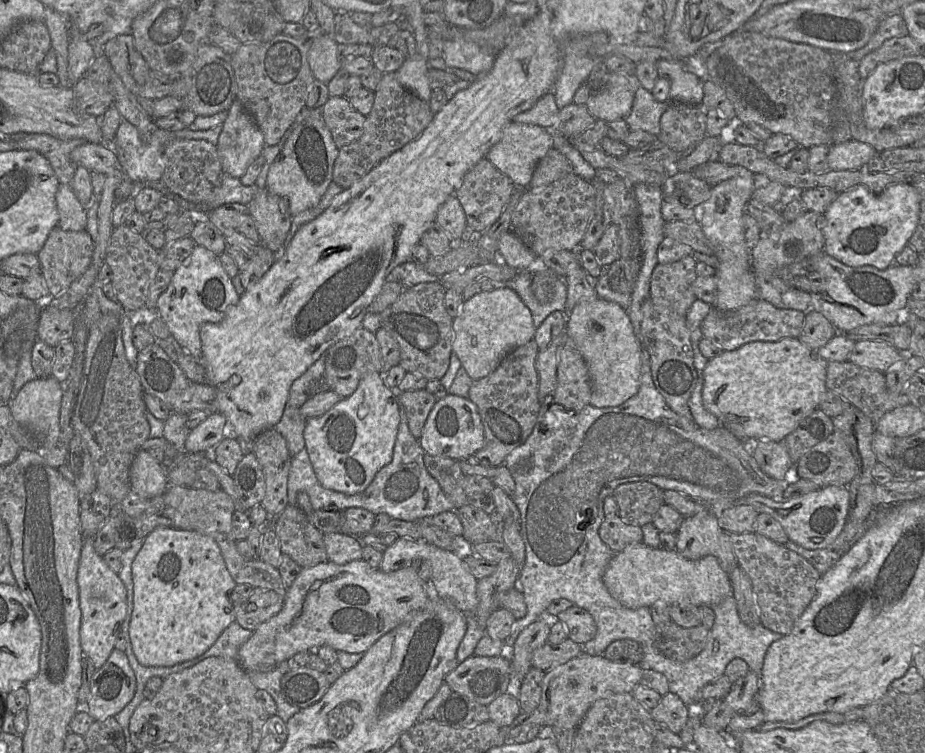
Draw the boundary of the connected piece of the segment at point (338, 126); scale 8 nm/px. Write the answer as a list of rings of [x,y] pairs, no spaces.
[[[329,97],[321,116],[337,148],[356,141],[363,134],[366,116],[358,112],[345,97]]]

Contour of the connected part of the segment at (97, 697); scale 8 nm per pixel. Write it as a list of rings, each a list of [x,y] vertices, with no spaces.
[[[114,649],[106,663],[93,674],[90,687],[86,710],[96,721],[118,714],[132,700],[137,687],[125,652]]]

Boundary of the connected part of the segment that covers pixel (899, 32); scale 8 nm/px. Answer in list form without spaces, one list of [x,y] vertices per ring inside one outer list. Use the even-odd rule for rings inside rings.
[[[899,13],[888,15],[882,18],[876,32],[864,47],[849,52],[847,55],[854,61],[860,61],[877,50],[886,40],[895,37],[908,36],[909,31],[903,17]]]

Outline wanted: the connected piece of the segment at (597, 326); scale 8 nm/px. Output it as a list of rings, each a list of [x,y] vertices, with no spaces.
[[[600,297],[578,302],[566,317],[565,332],[587,363],[594,407],[616,407],[634,396],[640,384],[642,345],[625,309]]]

